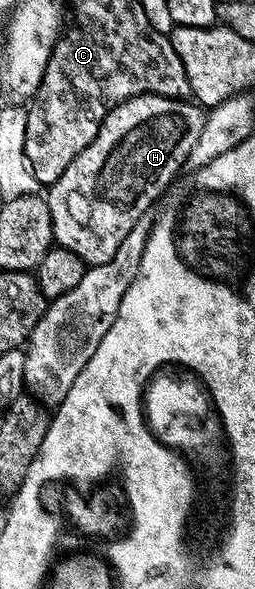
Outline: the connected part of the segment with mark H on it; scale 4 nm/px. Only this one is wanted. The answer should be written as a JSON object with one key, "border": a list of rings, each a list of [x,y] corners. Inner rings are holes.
{"border":[[[133,95],[123,101],[101,122],[99,133],[47,192],[53,242],[58,248],[77,254],[89,267],[103,265],[115,257],[115,249],[123,245],[123,237],[135,229],[138,221],[150,214],[149,206],[169,187],[169,182],[183,171],[187,157],[199,141],[199,133],[207,118],[196,102],[168,99],[162,95]]]}

